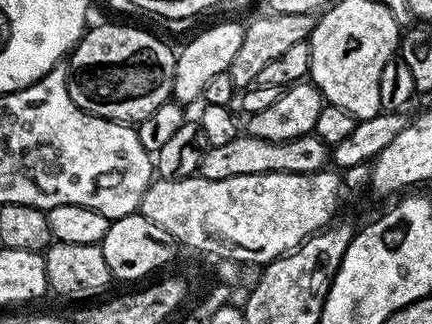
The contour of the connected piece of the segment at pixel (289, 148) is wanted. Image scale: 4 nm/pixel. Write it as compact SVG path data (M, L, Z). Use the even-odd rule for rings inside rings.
M245 132L228 144L207 146L198 165L197 177L208 180L232 180L232 176L256 176L268 172L288 172L289 174L315 174L328 162L328 147L313 133L287 142L260 140Z

